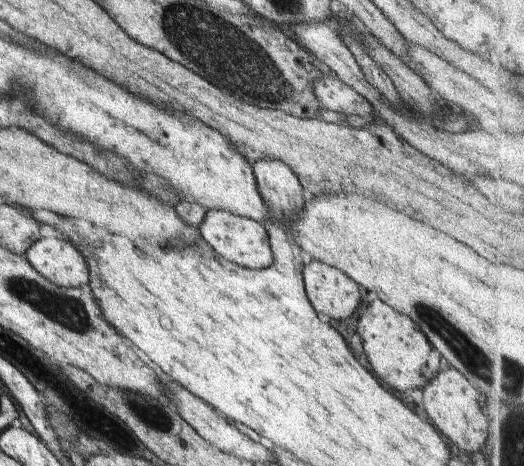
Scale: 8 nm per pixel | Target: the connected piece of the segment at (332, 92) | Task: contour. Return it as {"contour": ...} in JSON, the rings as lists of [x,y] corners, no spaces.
{"contour":[[[334,75],[322,76],[313,82],[315,97],[320,101],[321,108],[327,108],[340,114],[373,115],[373,106],[356,90],[344,84]]]}

